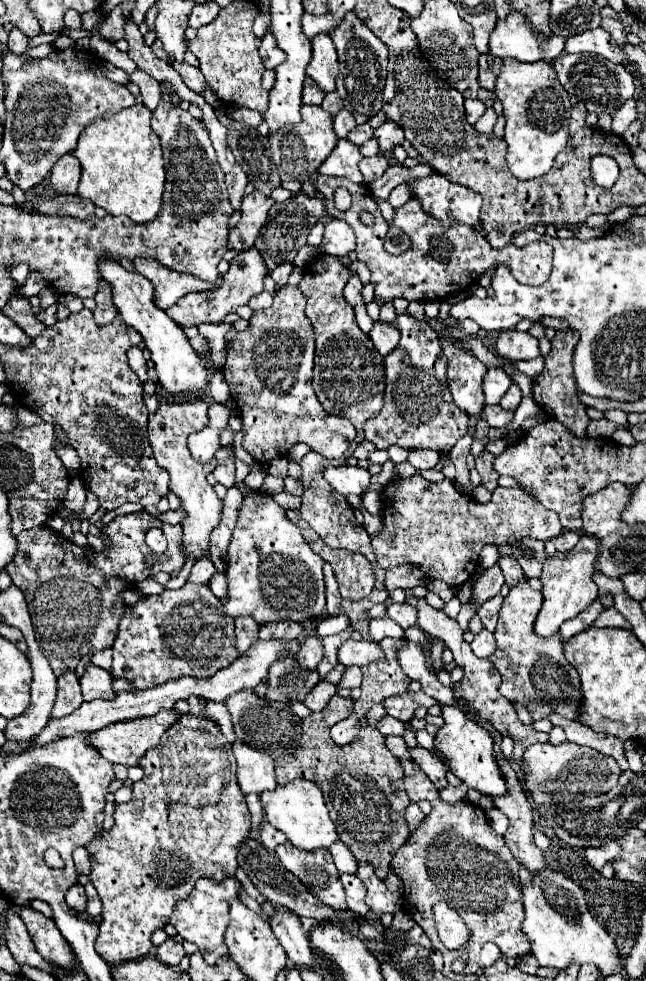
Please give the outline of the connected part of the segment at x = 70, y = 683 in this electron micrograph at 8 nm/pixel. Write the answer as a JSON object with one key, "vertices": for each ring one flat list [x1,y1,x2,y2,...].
{"vertices":[[75,672,61,674,57,678,57,700,55,700,51,718,69,716,81,706,81,702,83,702,83,696,81,696,81,688,79,688,79,680]]}

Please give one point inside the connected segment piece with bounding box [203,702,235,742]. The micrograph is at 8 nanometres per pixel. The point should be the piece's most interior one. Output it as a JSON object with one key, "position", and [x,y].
{"position":[217,711]}

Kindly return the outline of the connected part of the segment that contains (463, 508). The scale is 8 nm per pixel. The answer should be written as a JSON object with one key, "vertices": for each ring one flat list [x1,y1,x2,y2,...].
{"vertices":[[421,474,407,480,393,480,381,494,383,528,371,538,377,564,383,570,413,564,425,578,443,580,459,588,473,578,479,568,479,552,485,544,507,544,509,538,537,538,547,542,563,530,553,510,543,508,521,488,495,488,487,504,479,504,471,494,461,494,451,480,427,482]]}

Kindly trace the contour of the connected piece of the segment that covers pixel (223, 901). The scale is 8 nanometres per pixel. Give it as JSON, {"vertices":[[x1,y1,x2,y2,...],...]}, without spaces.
{"vertices":[[201,878,201,880,197,880,191,894,185,900,177,902,177,906,171,914,171,924,175,926,177,934,181,938,197,944,207,964,215,964,219,958,223,958,227,954,223,934,225,934,225,926,229,924,229,902,239,896,239,888,241,888,241,884,235,878,227,878,221,884,217,884,209,878]]}

